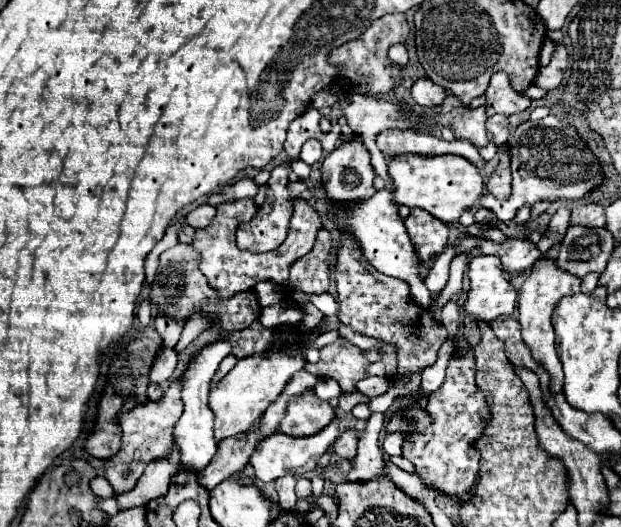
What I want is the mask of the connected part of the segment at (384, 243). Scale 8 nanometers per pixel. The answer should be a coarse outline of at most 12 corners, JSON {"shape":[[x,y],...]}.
{"shape":[[318,188],[316,210],[350,234],[378,272],[410,284],[430,308],[418,256],[386,190],[334,202]]}

